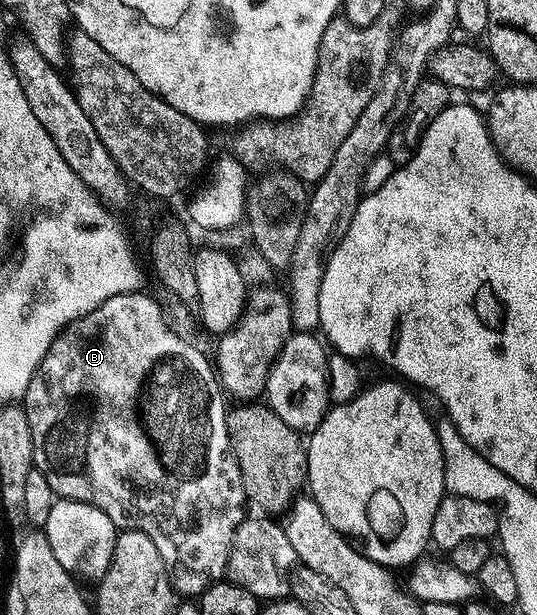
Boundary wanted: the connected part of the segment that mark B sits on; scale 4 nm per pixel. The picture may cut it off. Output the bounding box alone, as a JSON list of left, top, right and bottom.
[23,291,246,599]

